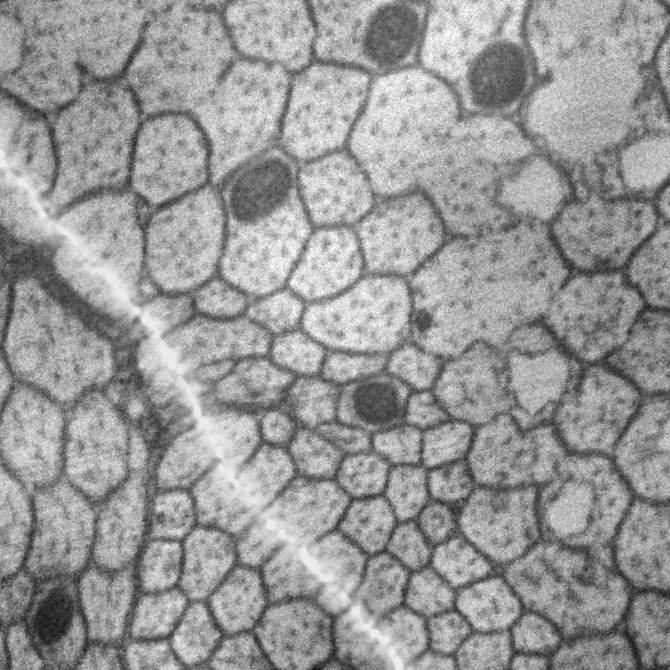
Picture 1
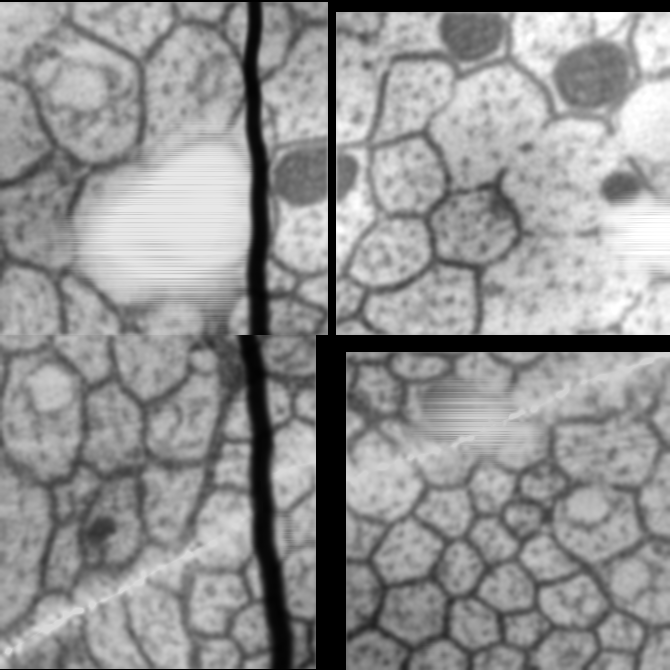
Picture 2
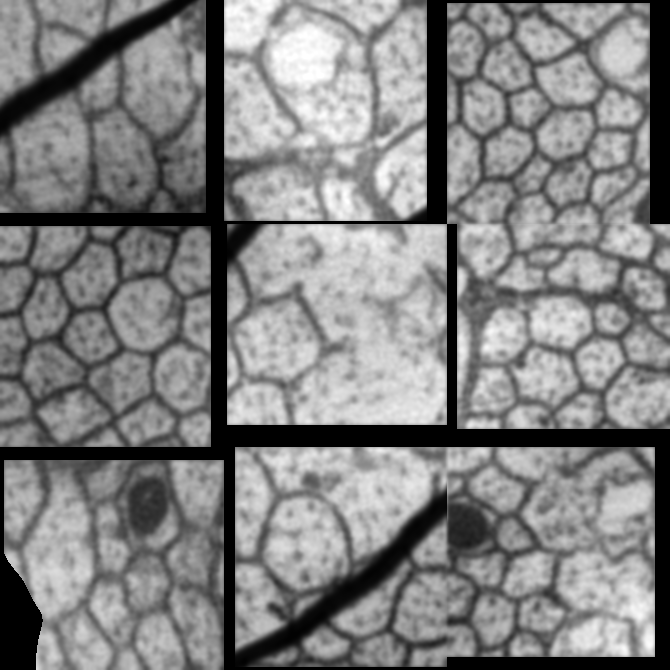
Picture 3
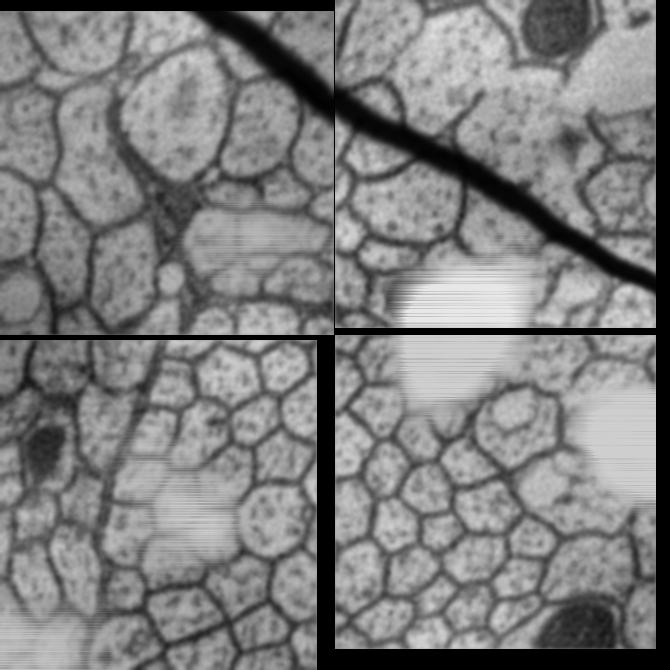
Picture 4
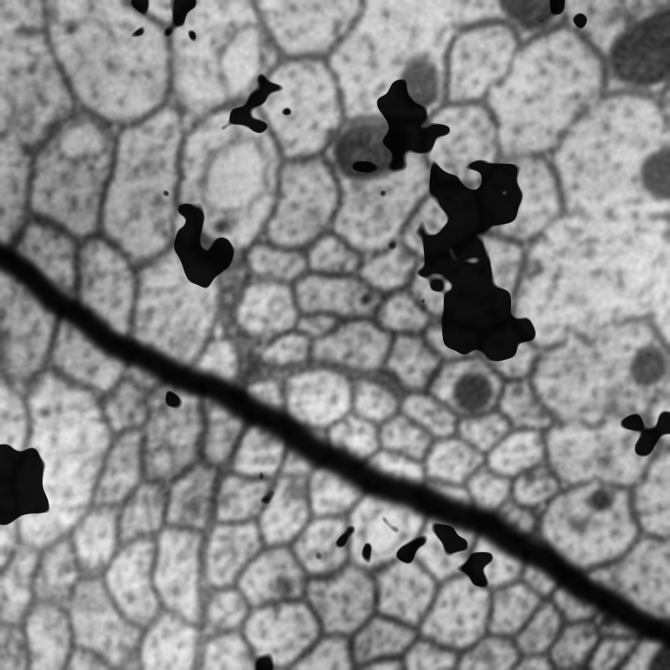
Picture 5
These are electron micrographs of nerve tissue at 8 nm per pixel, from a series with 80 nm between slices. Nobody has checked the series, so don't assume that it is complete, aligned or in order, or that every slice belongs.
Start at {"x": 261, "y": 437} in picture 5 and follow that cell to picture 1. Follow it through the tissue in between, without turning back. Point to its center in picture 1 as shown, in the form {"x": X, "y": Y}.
{"x": 161, "y": 566}

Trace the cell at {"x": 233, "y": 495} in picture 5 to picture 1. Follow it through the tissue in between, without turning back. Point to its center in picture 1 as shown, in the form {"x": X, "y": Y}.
{"x": 158, "y": 614}

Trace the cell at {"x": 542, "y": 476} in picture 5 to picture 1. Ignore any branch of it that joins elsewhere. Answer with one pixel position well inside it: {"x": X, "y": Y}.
{"x": 447, "y": 485}

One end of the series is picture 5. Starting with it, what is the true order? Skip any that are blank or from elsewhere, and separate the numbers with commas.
5, 2, 4, 3, 1

